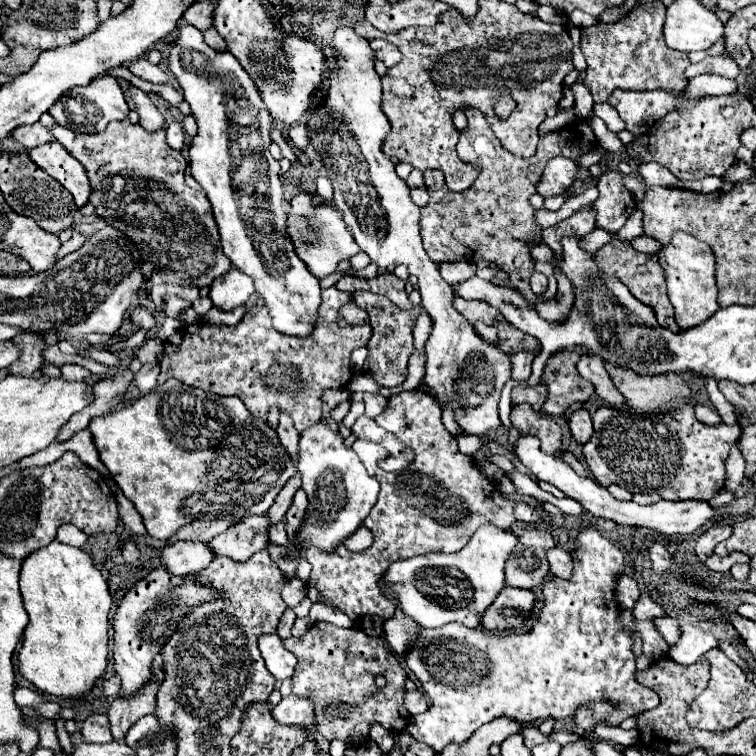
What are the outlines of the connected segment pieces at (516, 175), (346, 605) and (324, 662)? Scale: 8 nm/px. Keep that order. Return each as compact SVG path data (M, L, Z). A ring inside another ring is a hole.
M464 108L464 114L468 118L468 126L460 132L458 154L464 162L480 166L482 172L476 182L464 192L448 190L444 174L438 169L423 172L424 185L430 194L428 204L422 208L420 220L424 248L436 264L456 258L468 262L492 260L498 264L500 270L506 270L510 274L516 290L520 290L520 284L526 284L528 288L528 278L534 270L530 248L539 243L536 241L530 244L530 238L534 232L542 231L534 221L535 209L528 198L536 194L536 186L542 180L542 172L550 158L564 156L578 162L578 158L590 152L594 144L598 144L598 140L590 122L578 120L572 128L540 136L536 154L526 160L516 158L500 144L500 140L496 140L490 124L478 108Z
M410 390L392 396L386 410L374 418L378 426L392 432L396 440L416 456L414 462L400 472L384 472L376 464L372 442L356 440L352 444L352 450L360 456L368 474L380 482L378 502L364 520L364 526L374 534L374 544L364 552L350 552L346 546L338 546L332 556L310 546L304 556L312 564L312 574L306 584L312 602L338 608L350 620L362 616L380 616L388 620L394 616L396 608L392 600L376 590L376 584L392 562L428 552L456 552L484 522L492 522L504 530L512 526L516 520L514 504L498 492L496 484L488 480L480 468L476 468L472 458L458 452L456 440L440 420L440 412L432 396Z
M316 622L308 628L308 632L300 638L290 636L284 646L298 658L296 674L292 676L292 694L310 698L314 702L314 722L316 722L316 732L322 734L328 742L332 740L342 740L346 746L358 748L364 744L370 736L370 728L374 724L384 726L388 732L402 732L410 720L410 714L404 706L404 682L408 680L408 672L398 660L398 656L388 650L382 642L380 636L370 636L362 628L338 628L328 622ZM376 676L386 678L386 686L378 688L376 686Z

